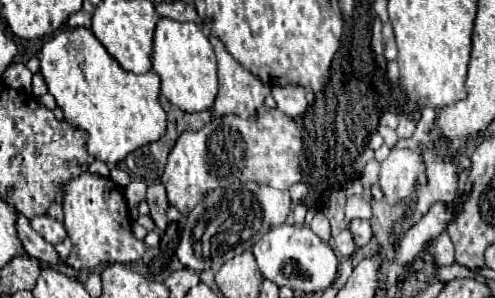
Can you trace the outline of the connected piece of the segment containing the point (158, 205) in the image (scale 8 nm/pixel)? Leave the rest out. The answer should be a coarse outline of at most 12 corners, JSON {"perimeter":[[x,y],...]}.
{"perimeter":[[163,184],[147,188],[151,218],[159,230],[167,228],[167,196]]}

